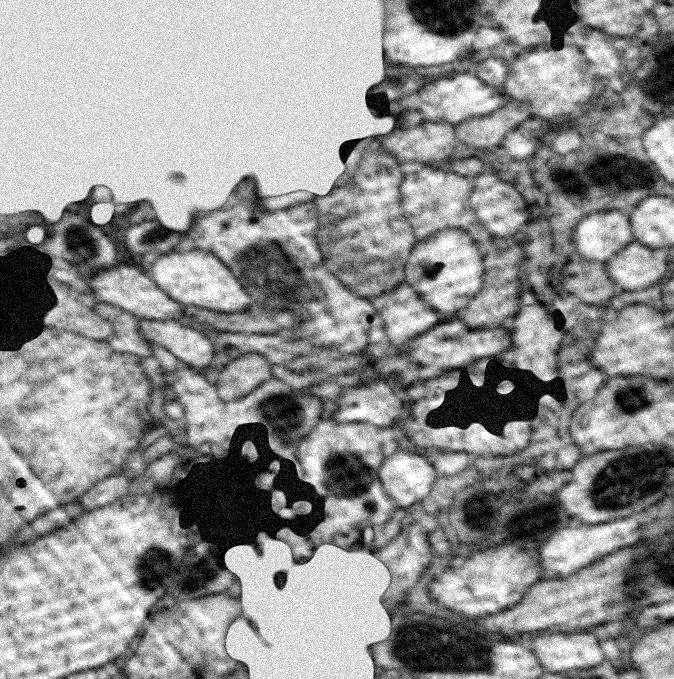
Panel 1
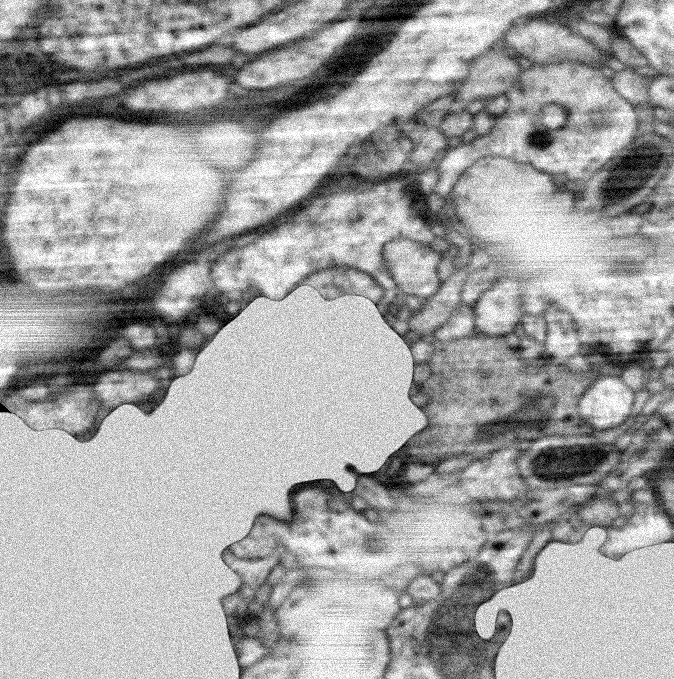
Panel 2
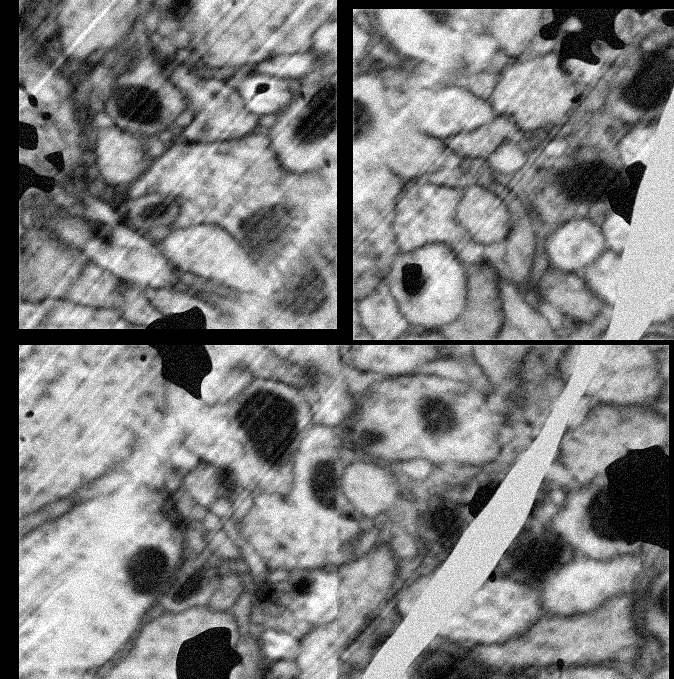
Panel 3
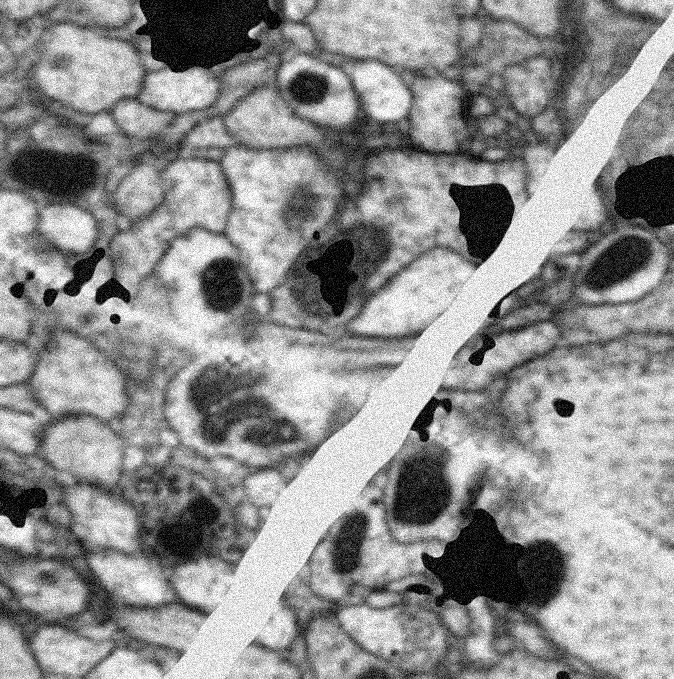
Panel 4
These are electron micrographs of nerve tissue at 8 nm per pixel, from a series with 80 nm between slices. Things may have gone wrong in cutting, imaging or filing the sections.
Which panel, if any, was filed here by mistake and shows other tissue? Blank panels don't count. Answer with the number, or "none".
2

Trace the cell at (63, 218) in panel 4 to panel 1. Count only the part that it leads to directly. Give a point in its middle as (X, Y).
(598, 236)

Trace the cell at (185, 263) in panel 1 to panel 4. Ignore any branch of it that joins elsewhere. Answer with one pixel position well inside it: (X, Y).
(416, 301)

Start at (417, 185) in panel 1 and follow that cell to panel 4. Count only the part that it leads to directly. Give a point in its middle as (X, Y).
(196, 198)

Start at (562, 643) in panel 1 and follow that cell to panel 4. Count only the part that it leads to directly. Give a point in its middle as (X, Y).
(62, 651)

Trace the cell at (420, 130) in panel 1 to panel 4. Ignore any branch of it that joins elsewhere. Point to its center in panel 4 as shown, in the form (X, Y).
(211, 134)

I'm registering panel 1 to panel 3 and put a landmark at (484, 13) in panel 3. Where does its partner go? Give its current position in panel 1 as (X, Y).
(496, 4)

